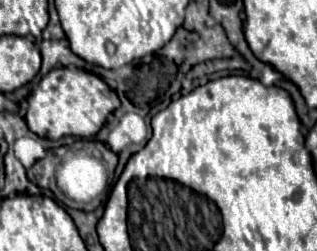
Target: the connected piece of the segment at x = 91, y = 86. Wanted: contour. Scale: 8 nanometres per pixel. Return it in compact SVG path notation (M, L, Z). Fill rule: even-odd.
M53 68L35 86L27 98L25 122L29 130L41 138L59 140L63 136L95 136L105 124L107 116L119 108L119 98L101 78L75 68Z

